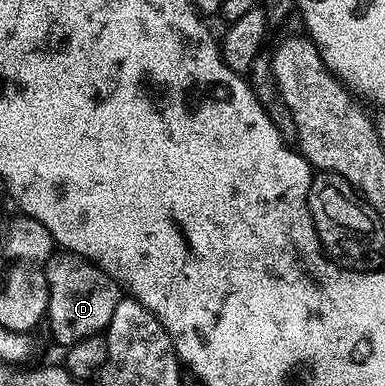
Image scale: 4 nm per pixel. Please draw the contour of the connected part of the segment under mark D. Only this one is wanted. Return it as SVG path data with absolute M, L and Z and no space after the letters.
M55 252L46 262L46 279L48 280L48 308L45 321L50 322L50 334L62 348L76 344L93 334L102 334L106 325L112 320L112 312L116 312L116 304L124 300L124 291L111 274L104 272L96 262L89 262L79 254Z

